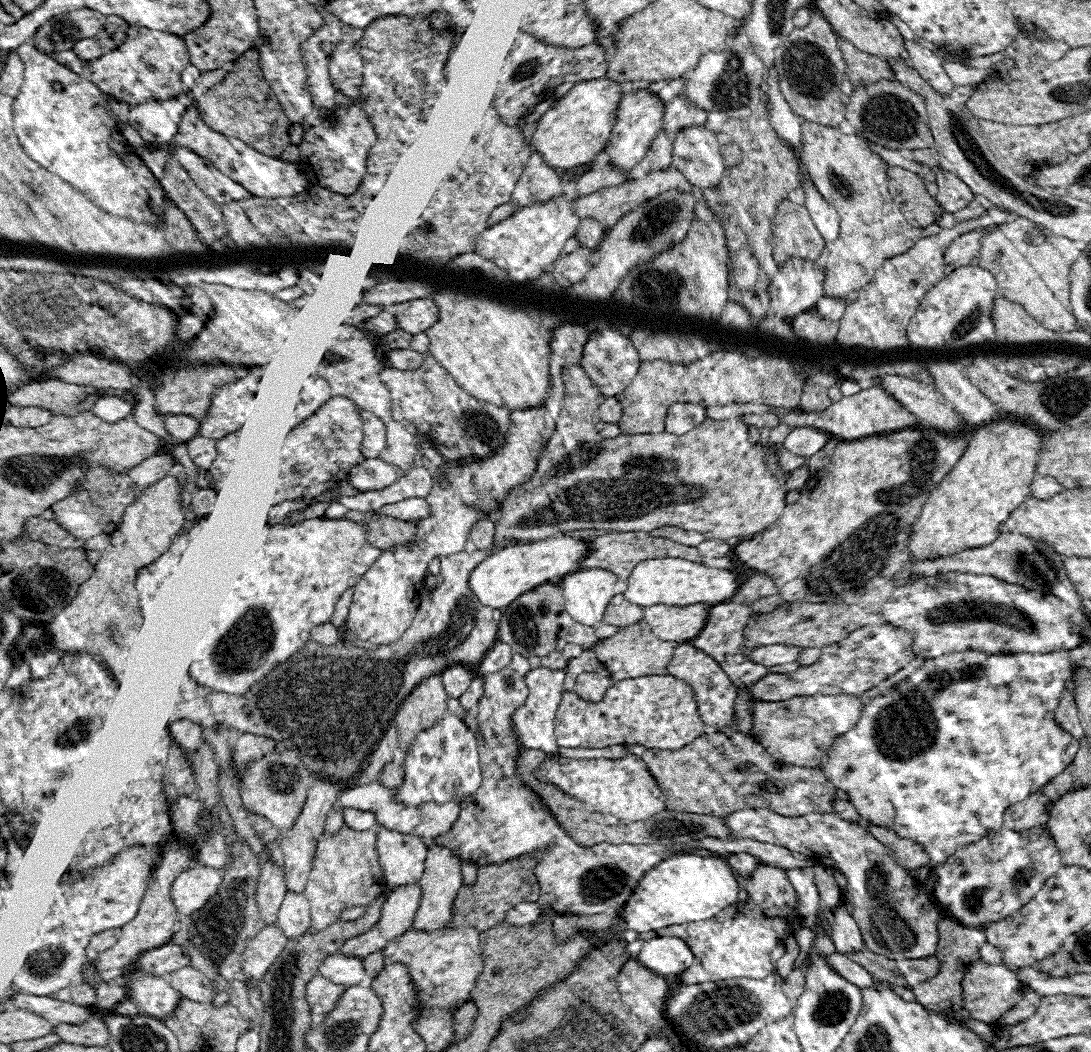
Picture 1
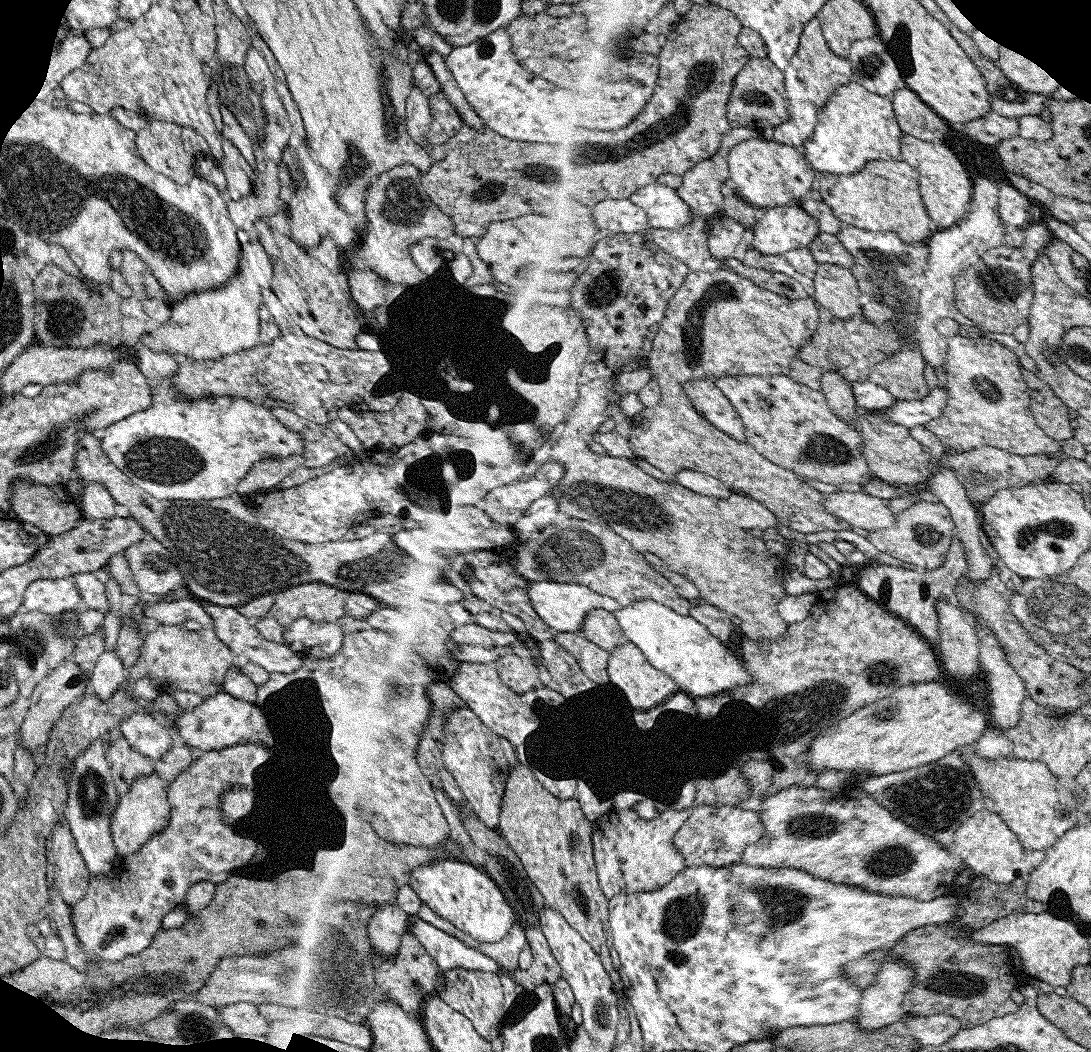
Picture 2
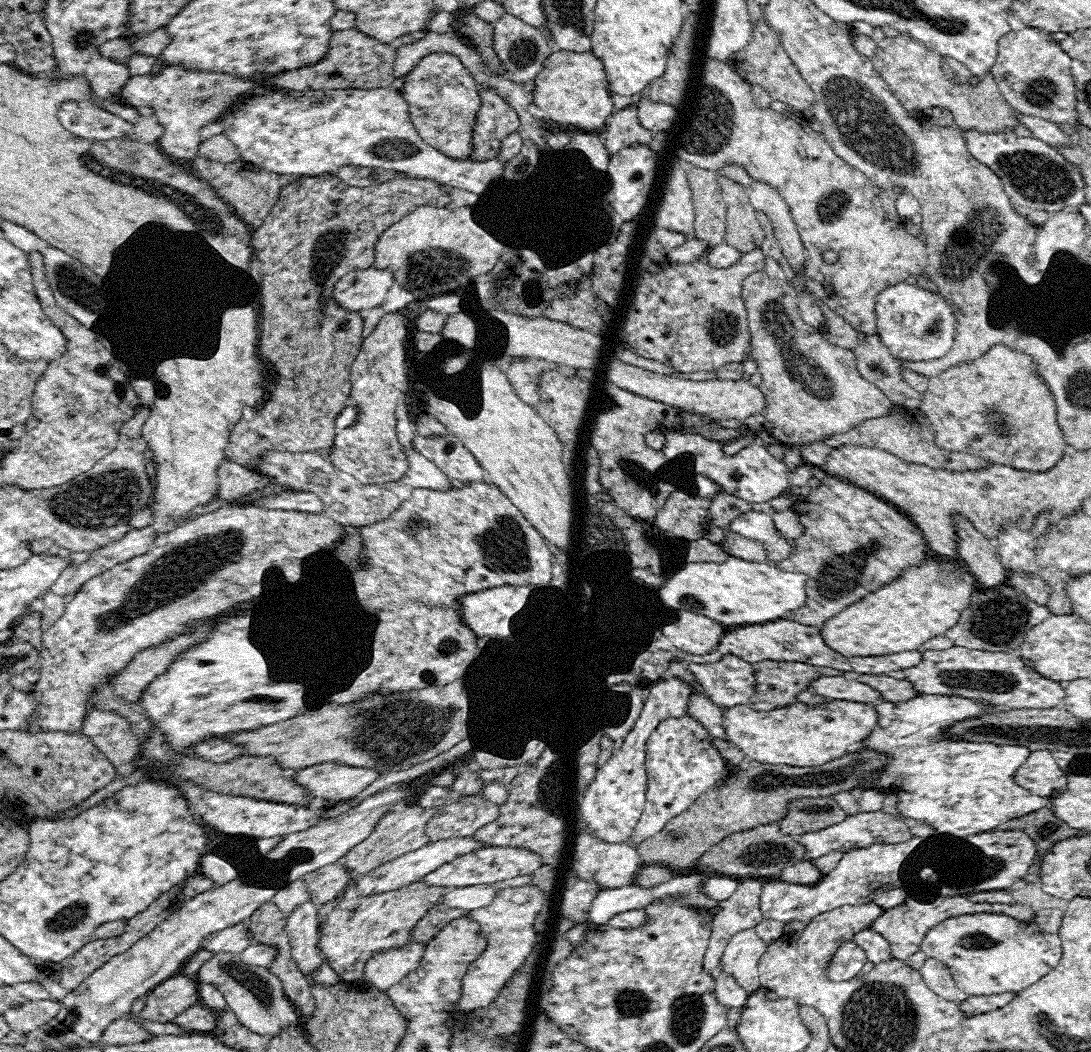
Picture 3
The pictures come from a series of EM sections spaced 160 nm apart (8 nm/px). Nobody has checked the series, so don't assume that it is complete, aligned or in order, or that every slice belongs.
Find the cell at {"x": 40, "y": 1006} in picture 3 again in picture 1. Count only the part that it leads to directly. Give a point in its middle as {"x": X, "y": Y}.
{"x": 11, "y": 1027}

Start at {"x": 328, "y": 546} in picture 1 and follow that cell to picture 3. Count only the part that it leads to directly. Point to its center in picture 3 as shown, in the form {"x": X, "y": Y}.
{"x": 255, "y": 676}

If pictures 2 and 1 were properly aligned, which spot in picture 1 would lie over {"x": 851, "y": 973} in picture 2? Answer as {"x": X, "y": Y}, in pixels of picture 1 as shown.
{"x": 1067, "y": 729}

